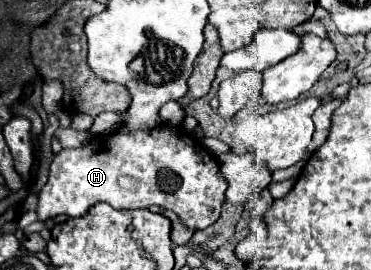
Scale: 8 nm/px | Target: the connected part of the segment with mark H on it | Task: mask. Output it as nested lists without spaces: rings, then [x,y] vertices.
[[[168,124],[156,128],[138,128],[138,130],[128,130],[124,126],[122,130],[102,134],[90,140],[90,144],[84,144],[80,148],[62,148],[54,156],[48,182],[38,194],[36,214],[38,220],[44,222],[58,214],[80,218],[96,202],[108,202],[114,208],[150,208],[158,204],[166,210],[176,212],[186,226],[194,230],[202,230],[218,220],[220,208],[224,204],[224,192],[226,192],[226,180],[220,174],[216,158],[208,150],[198,148],[196,140],[190,138],[184,130],[180,128],[176,130]]]

